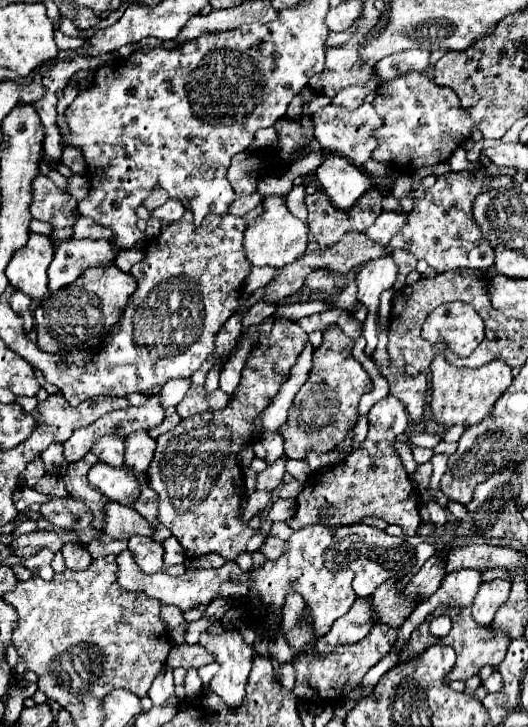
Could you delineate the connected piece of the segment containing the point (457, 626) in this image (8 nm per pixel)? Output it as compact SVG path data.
M440 607L432 613L432 617L438 617L438 615L448 615L452 619L452 629L446 637L438 637L438 643L440 645L450 645L454 647L456 651L456 665L452 669L452 673L448 675L448 681L456 681L456 679L470 679L472 675L476 675L480 671L480 667L484 665L500 665L500 661L504 659L506 655L506 649L508 649L508 641L510 637L484 637L484 627L480 627L472 615L470 615L470 609L468 613L462 613L462 609L454 609L454 607Z

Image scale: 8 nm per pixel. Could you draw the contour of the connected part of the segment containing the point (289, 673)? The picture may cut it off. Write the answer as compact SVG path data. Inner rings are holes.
M285 663L279 671L279 683L286 689L293 690L296 676L294 667L291 663Z

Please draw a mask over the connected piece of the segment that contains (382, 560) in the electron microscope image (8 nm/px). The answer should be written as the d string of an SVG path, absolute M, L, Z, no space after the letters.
M364 523L336 527L332 533L332 543L324 555L324 565L330 571L354 571L354 591L360 597L368 597L382 581L406 577L412 571L414 563L414 547L408 541L404 541L402 537L392 537L382 529L368 527Z

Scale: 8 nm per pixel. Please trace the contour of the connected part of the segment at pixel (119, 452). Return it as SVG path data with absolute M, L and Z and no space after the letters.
M102 437L92 451L100 457L100 461L122 469L124 467L124 439L122 437Z

